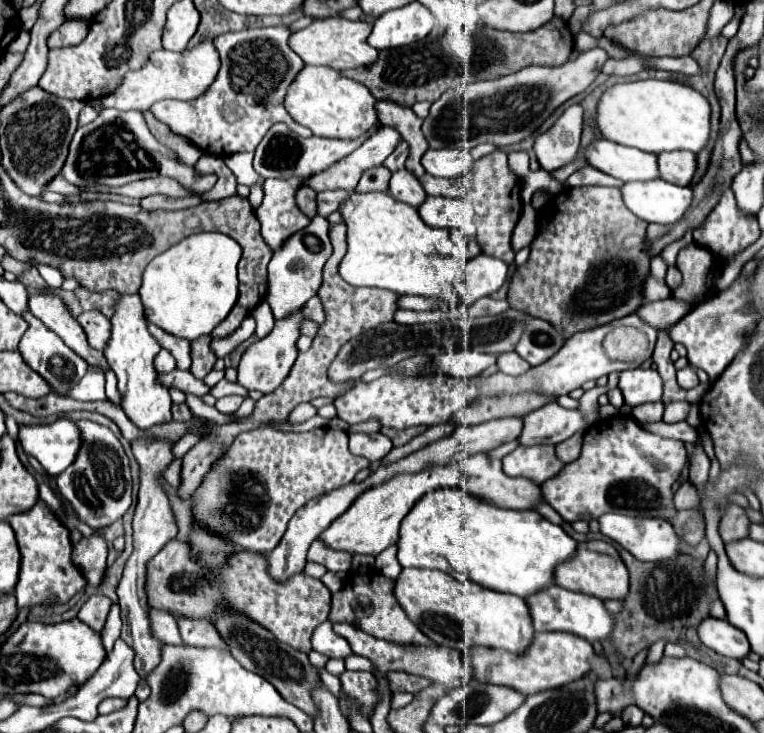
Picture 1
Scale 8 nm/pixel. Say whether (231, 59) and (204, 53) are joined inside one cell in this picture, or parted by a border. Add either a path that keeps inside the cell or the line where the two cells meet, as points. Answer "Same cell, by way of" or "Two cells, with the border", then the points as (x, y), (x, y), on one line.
Two cells, with the border (150, 110), (152, 105), (166, 99), (184, 101), (197, 99), (210, 87), (216, 80), (221, 67), (219, 53), (213, 40)

